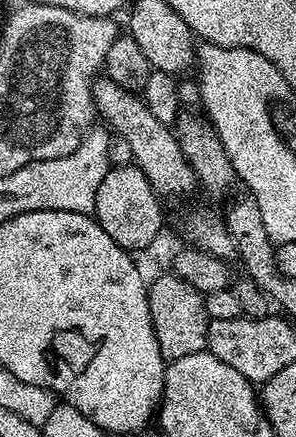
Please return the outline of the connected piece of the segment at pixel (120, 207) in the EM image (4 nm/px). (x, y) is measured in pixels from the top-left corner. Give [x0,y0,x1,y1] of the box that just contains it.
[94,163,164,253]

